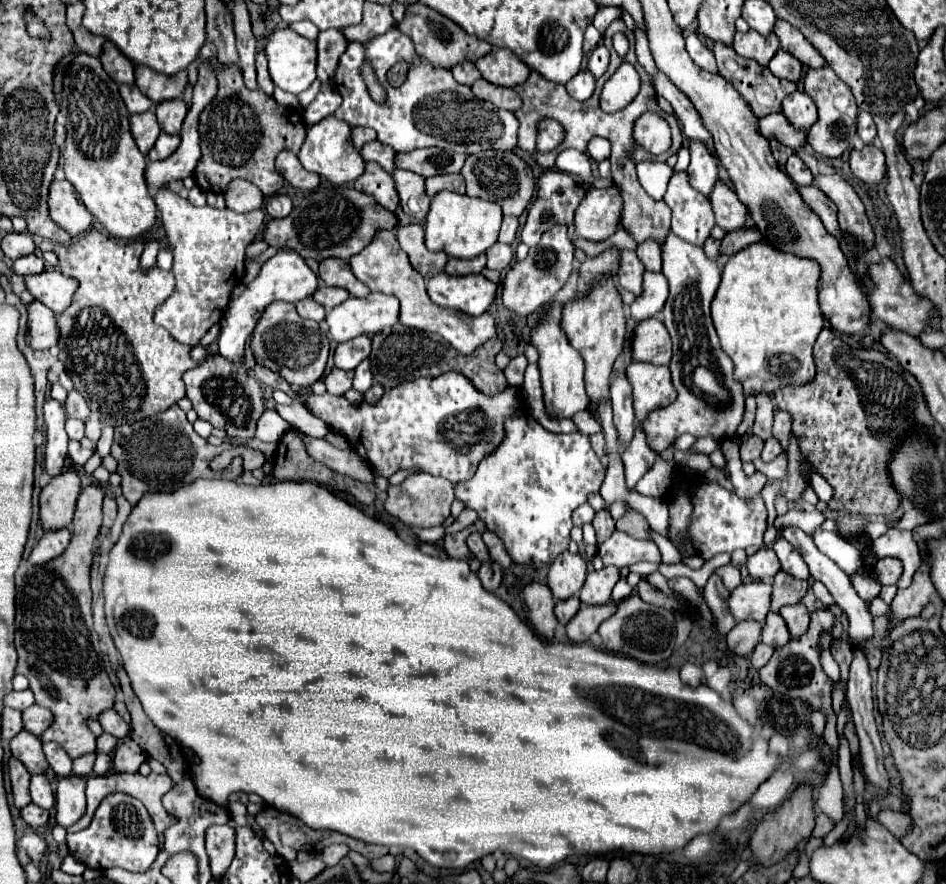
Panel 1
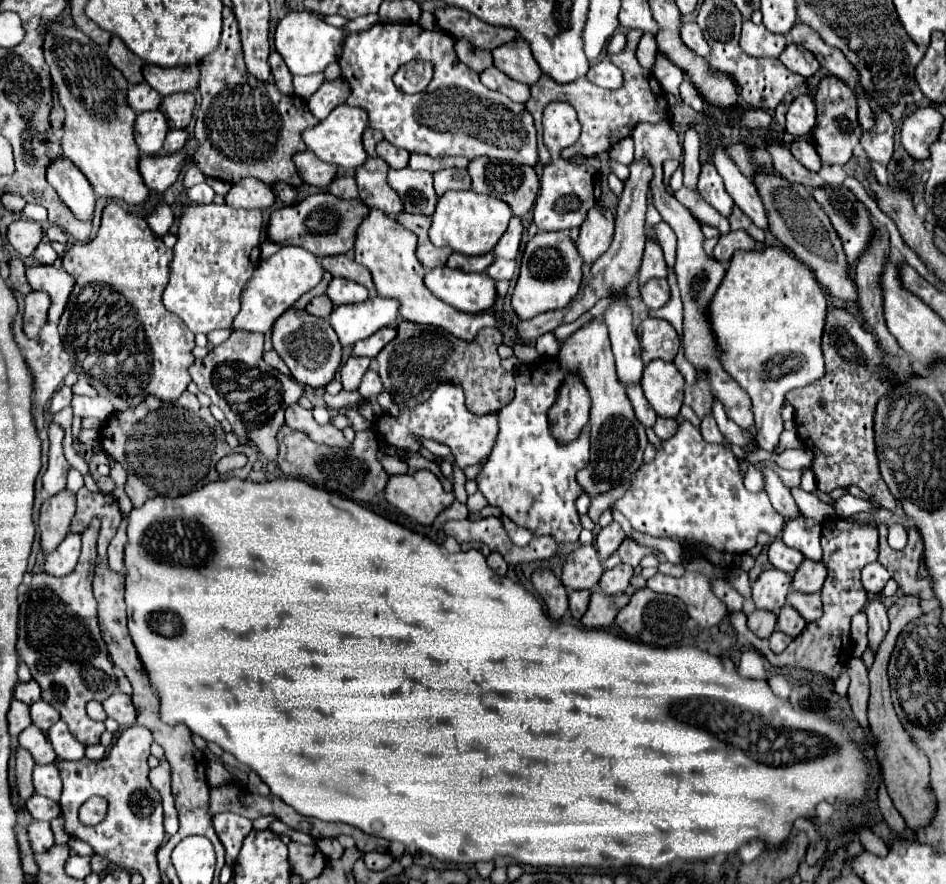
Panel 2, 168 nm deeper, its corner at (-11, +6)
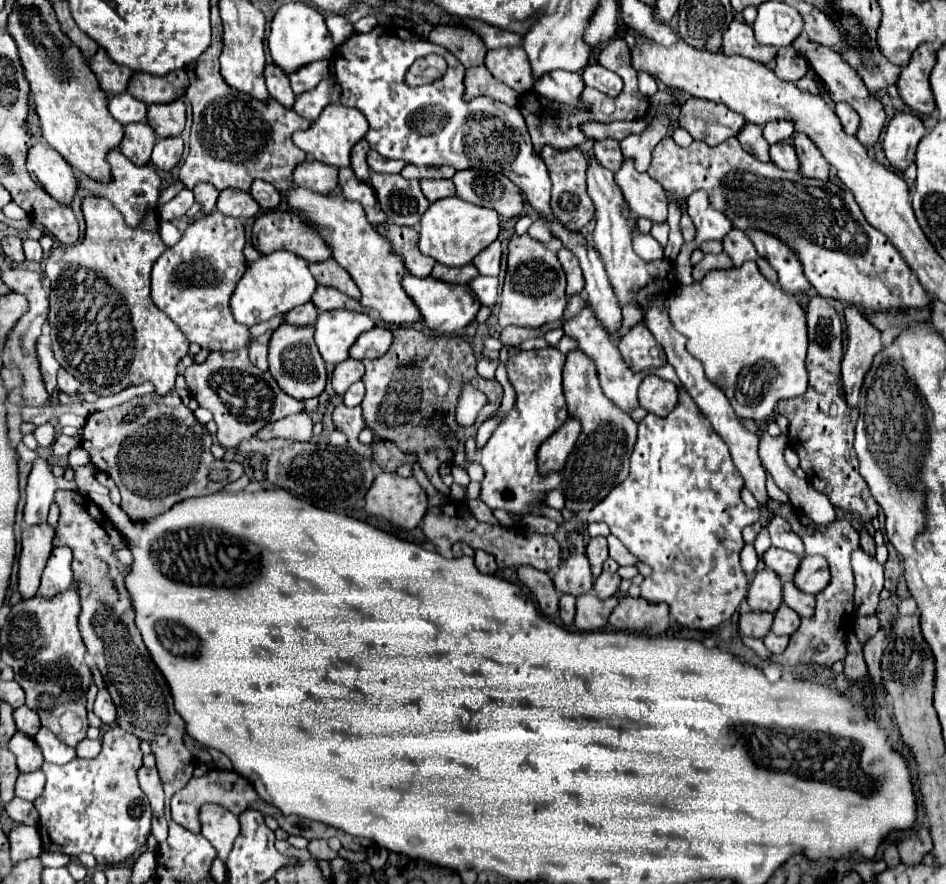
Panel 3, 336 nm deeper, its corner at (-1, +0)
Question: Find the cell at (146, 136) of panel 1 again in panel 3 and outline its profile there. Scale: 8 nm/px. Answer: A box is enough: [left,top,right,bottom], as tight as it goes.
[120,123,156,165]

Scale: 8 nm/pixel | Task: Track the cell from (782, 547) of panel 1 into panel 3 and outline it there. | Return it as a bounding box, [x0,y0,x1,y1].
[768,517,806,557]

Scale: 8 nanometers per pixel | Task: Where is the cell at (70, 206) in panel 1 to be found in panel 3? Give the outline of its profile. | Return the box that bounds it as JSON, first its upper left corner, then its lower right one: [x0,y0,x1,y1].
[26,143,78,207]

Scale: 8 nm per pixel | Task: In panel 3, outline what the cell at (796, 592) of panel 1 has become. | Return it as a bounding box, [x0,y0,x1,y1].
[794,557,830,595]

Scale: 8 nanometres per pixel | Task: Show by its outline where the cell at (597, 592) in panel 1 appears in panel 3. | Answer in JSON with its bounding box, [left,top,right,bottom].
[594,571,620,599]

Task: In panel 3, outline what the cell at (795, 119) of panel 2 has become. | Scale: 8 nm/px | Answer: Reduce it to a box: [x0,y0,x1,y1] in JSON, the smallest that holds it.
[764,121,794,143]

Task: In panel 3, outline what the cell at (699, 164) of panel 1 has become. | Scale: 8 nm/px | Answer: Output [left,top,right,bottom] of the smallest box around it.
[686,191,730,245]

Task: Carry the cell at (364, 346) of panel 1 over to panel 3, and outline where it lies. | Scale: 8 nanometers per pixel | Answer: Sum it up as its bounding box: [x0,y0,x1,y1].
[350,327,392,359]

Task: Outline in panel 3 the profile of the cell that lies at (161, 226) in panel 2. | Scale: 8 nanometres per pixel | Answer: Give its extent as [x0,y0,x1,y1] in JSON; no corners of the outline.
[80,151,160,227]

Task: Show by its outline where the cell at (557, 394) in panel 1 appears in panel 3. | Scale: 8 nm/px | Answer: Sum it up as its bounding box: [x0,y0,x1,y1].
[538,417,580,473]

